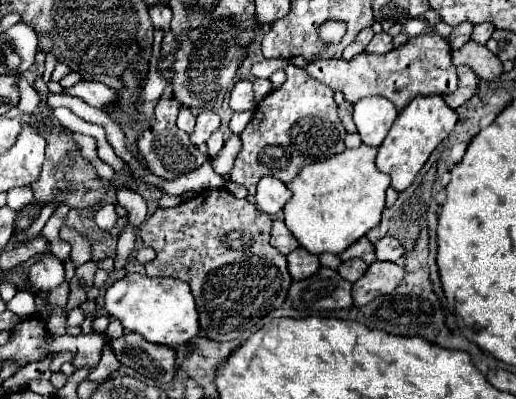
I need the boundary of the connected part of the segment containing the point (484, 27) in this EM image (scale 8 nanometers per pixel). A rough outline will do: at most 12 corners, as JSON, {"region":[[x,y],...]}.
{"region":[[490,22],[476,24],[472,40],[486,44],[494,30]]}

